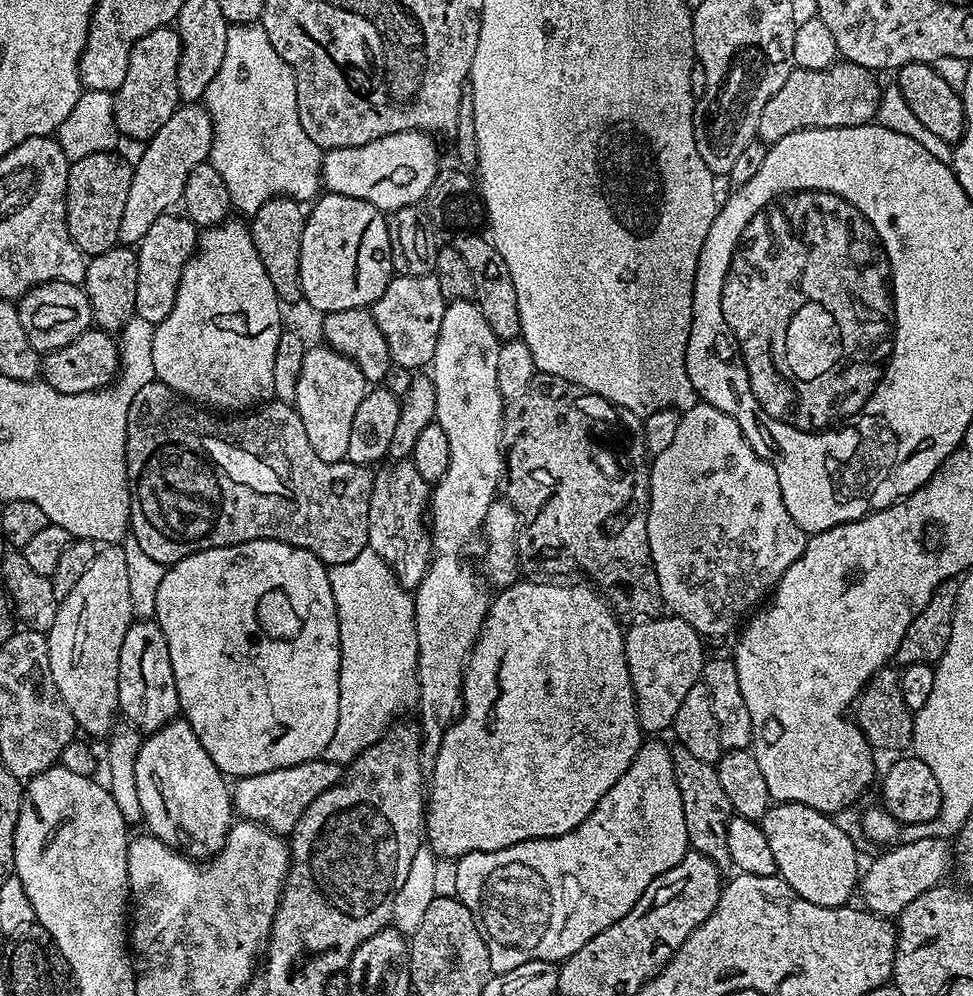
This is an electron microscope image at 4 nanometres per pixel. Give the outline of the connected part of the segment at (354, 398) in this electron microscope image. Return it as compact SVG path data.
M309 347L302 358L294 407L302 418L302 430L306 430L310 446L314 446L314 454L318 454L322 462L338 462L348 455L354 413L362 406L362 398L369 392L370 385L350 358L333 348L319 347Z

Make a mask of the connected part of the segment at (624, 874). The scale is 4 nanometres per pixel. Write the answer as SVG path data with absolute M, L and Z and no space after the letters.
M648 738L641 743L638 754L634 754L634 762L626 770L626 774L622 774L622 778L618 778L618 782L614 782L614 786L610 786L610 790L606 790L606 794L602 794L602 802L598 802L598 806L594 806L590 818L586 818L586 822L582 822L574 830L561 836L518 842L514 846L493 852L467 852L465 856L461 856L455 861L458 870L458 890L455 897L465 904L470 910L470 914L474 914L476 929L482 934L482 938L490 950L490 966L493 973L512 970L524 962L534 962L535 960L564 961L570 954L582 950L582 946L586 946L586 942L590 942L590 938L602 934L602 930L614 926L614 922L622 919L636 905L638 898L642 898L642 894L654 882L654 878L658 878L663 872L682 862L682 858L690 850L686 834L686 814L682 814L682 794L678 790L678 782L674 778L673 749L667 748L660 740L663 739Z

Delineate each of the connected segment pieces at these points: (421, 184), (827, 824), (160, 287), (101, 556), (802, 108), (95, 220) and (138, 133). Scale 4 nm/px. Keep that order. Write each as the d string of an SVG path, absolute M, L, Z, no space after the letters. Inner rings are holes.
M395 132L371 140L362 146L346 146L330 148L323 153L320 162L320 178L323 187L331 195L358 198L362 202L370 202L370 206L379 208L385 214L397 212L402 206L419 205L429 195L435 182L437 172L442 168L440 152L431 135L426 132Z
M773 803L766 814L758 821L760 829L766 834L766 842L770 842L770 850L774 853L774 862L780 879L787 882L790 887L806 902L814 902L814 906L823 908L842 908L849 903L848 900L858 888L858 877L862 872L860 860L856 857L857 841L848 837L848 834L838 827L831 815L814 810L805 804Z
M167 212L160 216L158 216L158 219L151 225L151 227L148 230L148 233L146 233L146 236L139 242L137 245L137 256L139 258L138 260L138 276L139 276L139 282L138 282L138 289L137 293L135 295L135 312L137 316L140 316L142 318L146 318L148 322L150 322L153 326L160 324L162 321L165 320L167 314L170 314L170 310L173 309L173 302L174 298L177 296L177 286L178 282L181 280L181 270L184 269L184 264L186 261L189 260L189 258L192 256L193 252L195 251L195 248L198 243L198 228L190 218L180 215L180 216L174 216L174 213Z
M103 545L90 564L89 569L78 578L78 583L59 601L56 619L46 633L48 637L48 661L51 678L58 686L64 704L77 722L77 727L94 735L105 737L111 733L119 711L118 698L118 654L126 630L134 622L132 616L134 598L130 594L130 582L127 581L126 556L123 545Z
M837 62L826 70L796 68L786 78L782 90L766 102L758 122L757 137L766 145L778 143L786 134L807 128L849 128L869 123L876 115L882 84L875 80L873 69Z
M115 151L92 153L71 161L66 182L66 226L74 246L91 258L117 247L122 210L129 197L133 165Z
M175 27L150 30L130 50L130 66L126 66L126 82L114 93L116 126L121 137L147 142L165 125L181 103L178 94L178 58L180 36Z

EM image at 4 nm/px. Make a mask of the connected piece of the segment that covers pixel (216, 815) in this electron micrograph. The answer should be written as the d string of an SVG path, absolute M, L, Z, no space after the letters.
M171 720L157 732L143 737L134 766L134 778L138 786L138 802L144 815L143 823L148 824L147 831L151 835L189 858L212 858L220 853L234 823L230 784L218 766L214 766L210 754L206 754L202 742L198 742L198 734L194 734L187 720Z

